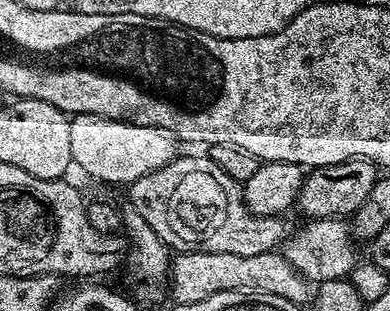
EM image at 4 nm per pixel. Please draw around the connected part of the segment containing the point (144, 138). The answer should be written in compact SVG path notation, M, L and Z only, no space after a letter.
M77 114L71 118L71 161L76 167L80 166L91 178L99 182L136 182L141 176L153 172L157 168L165 168L177 156L176 139L160 126L138 126L128 122L109 120L96 114Z

